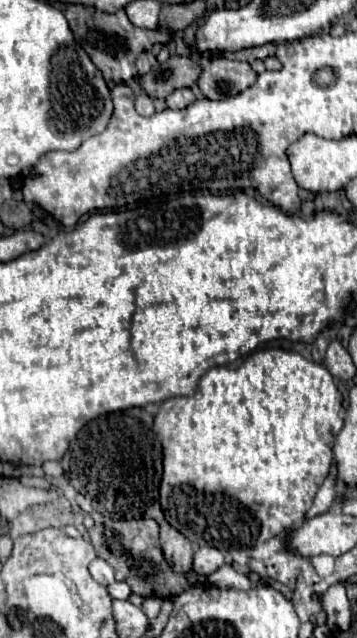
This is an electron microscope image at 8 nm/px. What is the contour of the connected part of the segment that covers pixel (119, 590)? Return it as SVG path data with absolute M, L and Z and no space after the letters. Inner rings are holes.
M113 582L113 586L107 586L107 592L115 600L127 600L131 594L131 588L125 582Z

